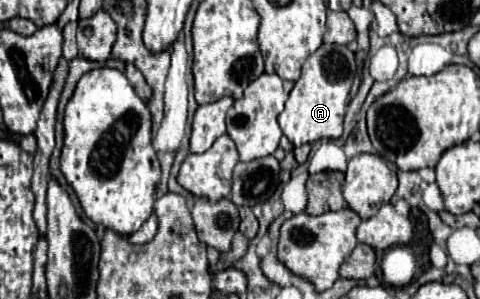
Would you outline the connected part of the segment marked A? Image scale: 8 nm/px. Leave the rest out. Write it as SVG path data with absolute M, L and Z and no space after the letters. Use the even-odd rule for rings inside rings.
M322 44L302 66L302 76L294 84L278 124L284 136L298 148L306 142L316 142L320 138L340 138L344 114L348 106L350 86L356 76L354 54L346 46Z

